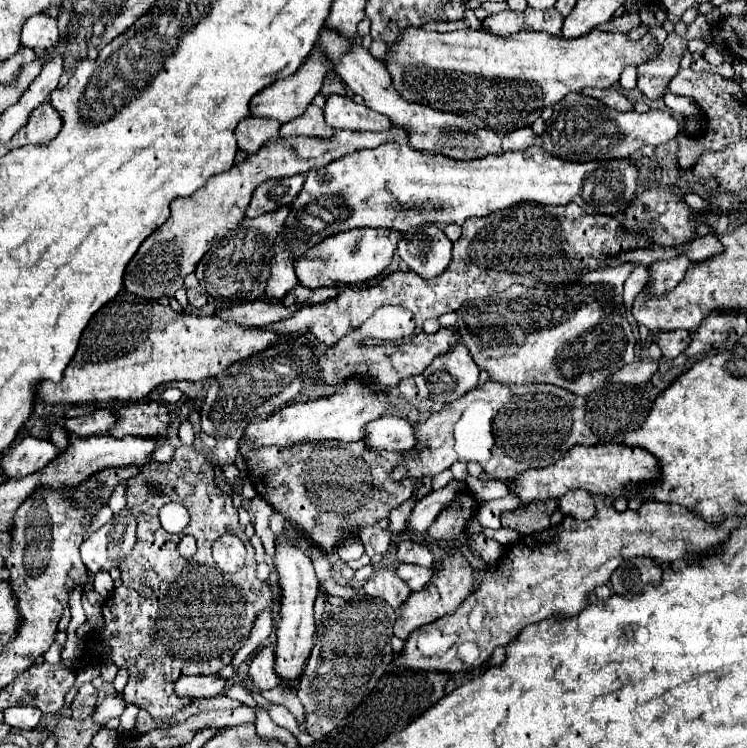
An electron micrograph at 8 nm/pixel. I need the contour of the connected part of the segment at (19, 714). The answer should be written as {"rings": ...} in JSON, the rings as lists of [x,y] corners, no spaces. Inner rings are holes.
{"rings":[[[9,707],[5,713],[5,723],[13,729],[35,729],[41,723],[43,713],[35,707]]]}

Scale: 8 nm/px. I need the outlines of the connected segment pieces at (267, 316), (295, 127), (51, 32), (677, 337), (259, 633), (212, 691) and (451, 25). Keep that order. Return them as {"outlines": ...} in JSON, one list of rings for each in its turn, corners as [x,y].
{"outlines":[[[[249,301],[249,303],[233,305],[225,311],[219,311],[217,315],[221,319],[231,319],[241,325],[263,327],[263,325],[271,325],[291,317],[293,311],[297,309],[299,307],[283,307],[283,303],[273,303],[273,301]]],[[[309,105],[305,115],[291,119],[289,123],[283,123],[279,129],[281,137],[297,137],[297,135],[309,135],[309,137],[331,137],[335,133],[333,127],[329,127],[323,119],[323,109],[317,105]]],[[[41,13],[41,15],[27,19],[27,23],[23,25],[21,45],[29,49],[49,49],[57,43],[57,37],[59,37],[57,21]]],[[[659,331],[659,335],[651,335],[651,341],[659,345],[667,359],[673,359],[689,345],[691,339],[687,331]]],[[[263,611],[263,613],[257,617],[255,625],[253,625],[253,631],[251,631],[249,641],[247,641],[247,643],[241,647],[241,651],[233,657],[231,665],[237,669],[243,661],[249,659],[249,655],[251,655],[271,633],[273,633],[273,615],[271,615],[271,611]]],[[[183,675],[175,681],[175,695],[179,697],[217,697],[225,691],[225,679],[217,675],[207,675],[207,677],[191,677]]],[[[463,20],[447,22],[447,21],[438,21],[438,22],[429,22],[426,23],[423,28],[428,31],[437,31],[437,32],[451,32],[455,30],[467,29],[469,26]]]]}

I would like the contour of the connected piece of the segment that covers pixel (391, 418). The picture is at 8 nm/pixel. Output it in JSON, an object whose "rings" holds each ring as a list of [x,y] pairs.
{"rings":[[[383,415],[367,425],[367,445],[373,449],[387,449],[387,451],[401,451],[407,453],[409,449],[417,447],[413,425],[407,419],[395,415]]]}

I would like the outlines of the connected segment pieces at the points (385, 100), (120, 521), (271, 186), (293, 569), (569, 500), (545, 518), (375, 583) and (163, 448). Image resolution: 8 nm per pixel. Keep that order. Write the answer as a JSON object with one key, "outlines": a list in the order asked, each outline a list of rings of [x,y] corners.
{"outlines":[[[[323,27],[317,45],[321,47],[323,55],[327,55],[327,59],[333,61],[335,73],[349,85],[349,89],[355,95],[361,95],[365,99],[365,105],[369,109],[387,115],[393,125],[405,127],[411,133],[409,147],[417,151],[427,151],[427,153],[443,153],[451,159],[477,159],[491,153],[503,153],[499,137],[493,131],[473,125],[467,117],[441,113],[431,107],[425,107],[419,103],[407,103],[405,99],[401,99],[397,91],[391,87],[391,77],[385,65],[379,59],[375,59],[371,51],[365,49],[359,41],[347,39],[345,35],[339,35],[337,31],[329,31],[329,27]]],[[[123,509],[89,539],[85,539],[81,545],[81,557],[89,573],[109,571],[117,567],[131,552],[135,543],[135,527],[135,517]]],[[[295,175],[287,179],[275,179],[275,181],[261,183],[255,189],[253,199],[247,207],[247,217],[257,217],[263,213],[275,211],[283,205],[291,205],[303,187],[303,181],[305,181],[305,175]]],[[[277,537],[277,555],[275,561],[277,571],[279,571],[279,585],[283,591],[281,599],[281,611],[279,611],[279,621],[277,621],[277,675],[281,677],[283,683],[293,683],[313,649],[313,633],[315,633],[315,621],[313,621],[313,603],[319,593],[319,583],[311,565],[311,559],[303,555],[299,549],[293,549],[283,537]]],[[[575,489],[565,493],[559,499],[559,511],[565,517],[573,517],[573,519],[591,519],[595,515],[595,501],[593,497],[583,491],[583,489]]],[[[557,499],[549,501],[537,501],[523,505],[515,511],[505,511],[501,513],[501,523],[503,527],[517,529],[521,535],[533,535],[539,531],[545,531],[549,527],[551,515],[557,511]]],[[[379,569],[365,581],[365,585],[361,587],[361,593],[371,595],[371,597],[379,597],[379,599],[387,601],[393,609],[397,609],[409,597],[411,589],[407,587],[405,581],[401,581],[393,573],[393,569]]],[[[164,443],[164,445],[158,446],[154,453],[152,454],[152,457],[155,461],[166,463],[171,461],[174,452],[176,448],[172,445],[169,445],[169,443]]]]}

